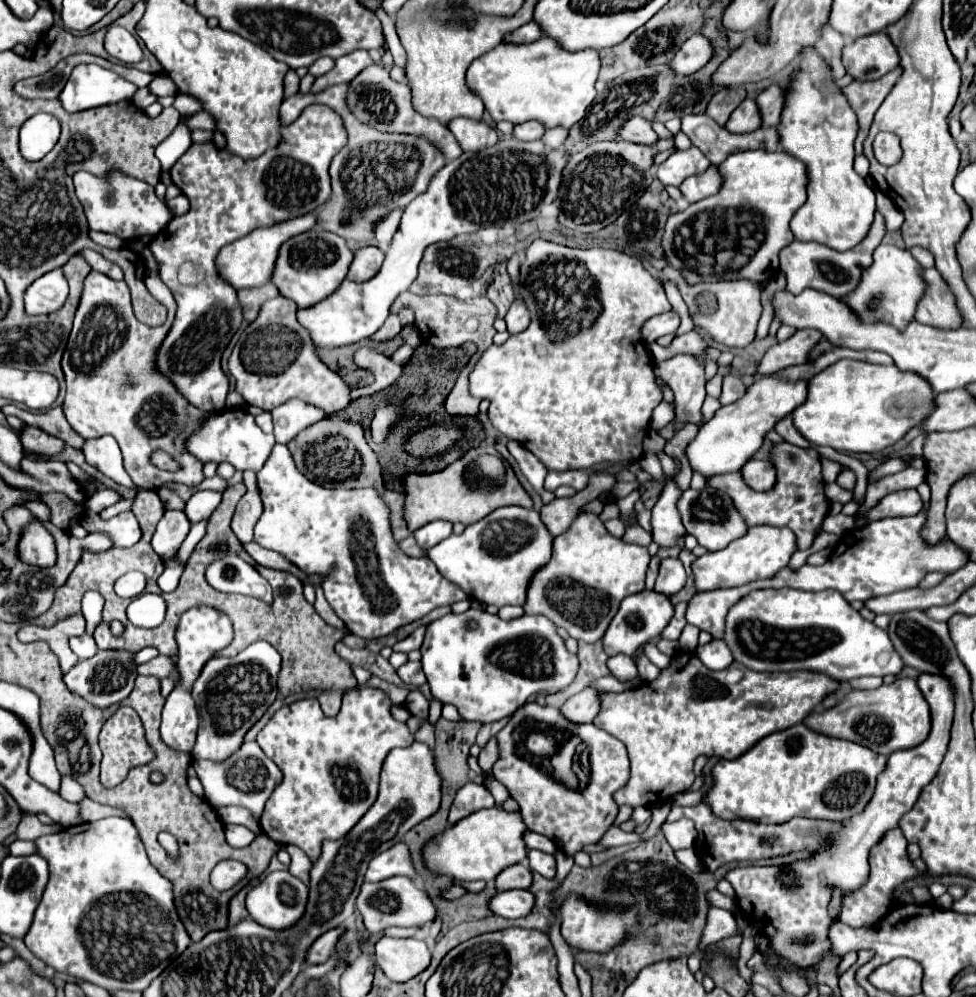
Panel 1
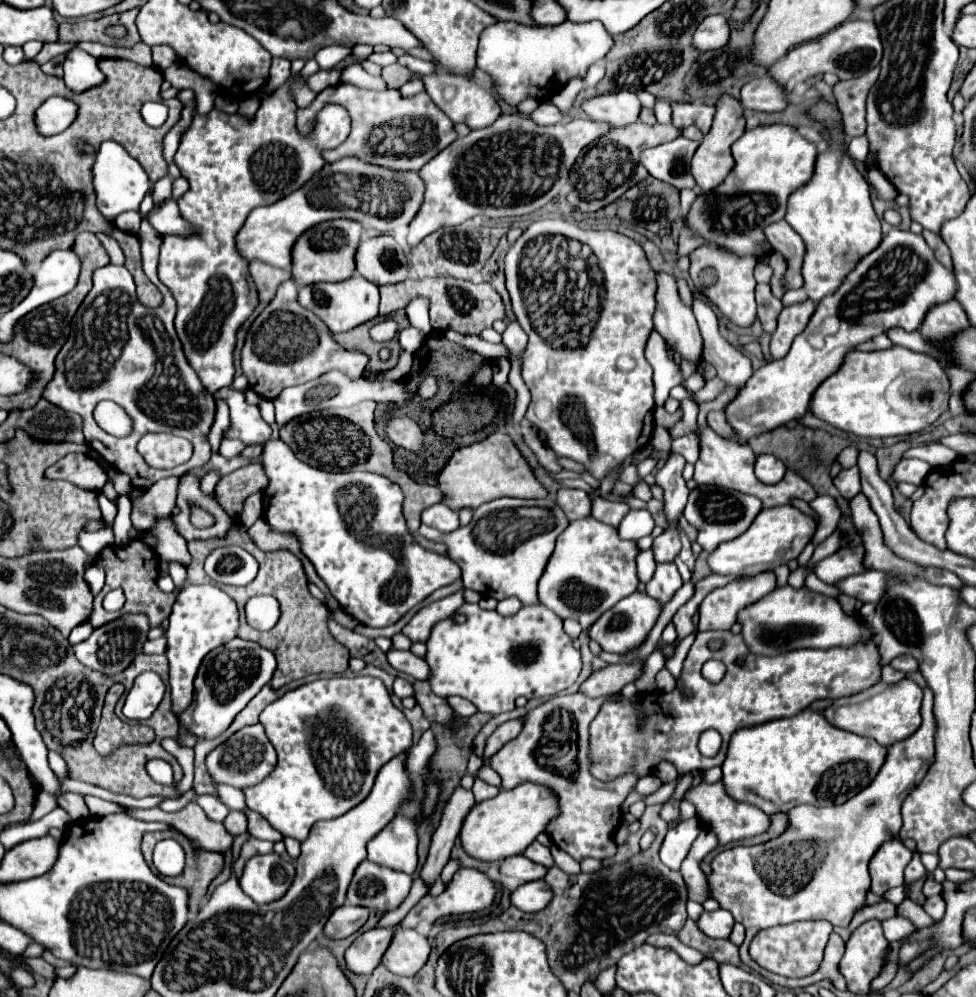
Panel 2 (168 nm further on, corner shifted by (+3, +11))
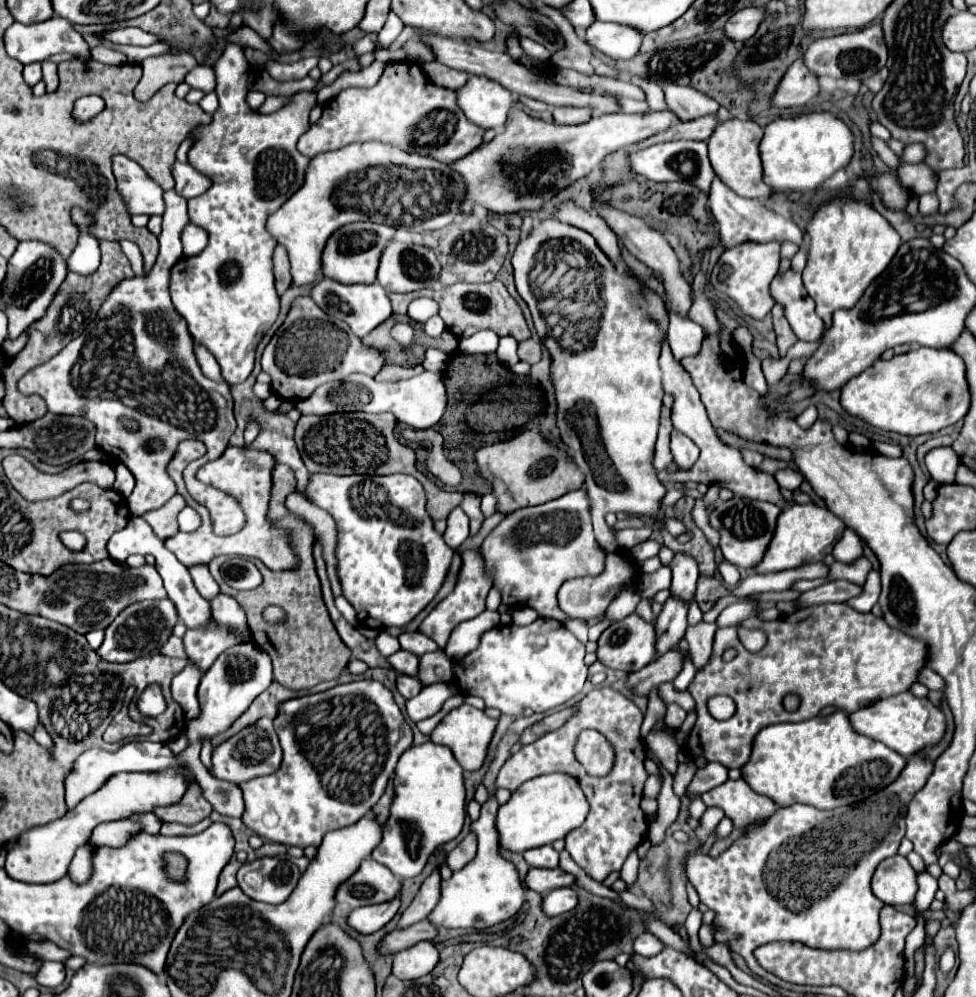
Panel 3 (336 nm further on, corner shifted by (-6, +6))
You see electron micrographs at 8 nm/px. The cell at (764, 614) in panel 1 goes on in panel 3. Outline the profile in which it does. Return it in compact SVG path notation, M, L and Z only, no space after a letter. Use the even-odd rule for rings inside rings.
M925 667L921 673L919 673L919 683L923 683L927 689L931 691L943 691L945 689L945 681L929 667Z

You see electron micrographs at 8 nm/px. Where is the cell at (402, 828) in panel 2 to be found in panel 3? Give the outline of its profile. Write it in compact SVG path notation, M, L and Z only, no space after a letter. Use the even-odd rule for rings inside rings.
M427 741L423 745L409 747L401 755L393 775L393 787L395 797L391 811L383 825L381 841L373 849L371 857L391 869L395 877L409 879L423 871L427 859L437 847L461 833L465 821L463 767L455 761L449 747Z

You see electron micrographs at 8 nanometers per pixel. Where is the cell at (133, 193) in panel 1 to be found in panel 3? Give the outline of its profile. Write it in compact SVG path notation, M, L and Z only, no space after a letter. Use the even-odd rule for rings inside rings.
M125 155L113 157L113 173L117 177L119 193L123 195L131 215L163 215L163 189L147 177L147 173Z

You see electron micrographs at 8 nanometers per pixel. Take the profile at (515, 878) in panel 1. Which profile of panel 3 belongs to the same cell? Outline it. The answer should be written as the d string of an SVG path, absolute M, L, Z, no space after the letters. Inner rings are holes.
M533 867L533 869L529 869L525 883L529 889L533 889L541 895L547 895L549 891L559 889L559 887L573 887L577 883L577 879L559 867L555 867L555 869L535 869Z

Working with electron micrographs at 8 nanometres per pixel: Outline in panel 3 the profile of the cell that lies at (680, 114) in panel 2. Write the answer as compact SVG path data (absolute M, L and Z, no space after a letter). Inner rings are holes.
M667 83L663 87L665 91L665 103L679 115L681 121L691 121L703 115L717 113L719 103L705 93L693 89L693 87L683 87L683 85L671 85Z

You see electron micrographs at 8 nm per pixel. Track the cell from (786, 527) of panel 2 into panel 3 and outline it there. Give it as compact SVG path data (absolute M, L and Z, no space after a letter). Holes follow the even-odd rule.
M815 503L797 505L783 509L777 521L777 529L773 535L773 541L763 557L763 561L753 569L753 573L769 573L769 571L783 571L801 567L807 561L823 561L823 557L829 553L829 549L835 545L835 541L843 535L845 523L837 519L829 509L819 507Z

